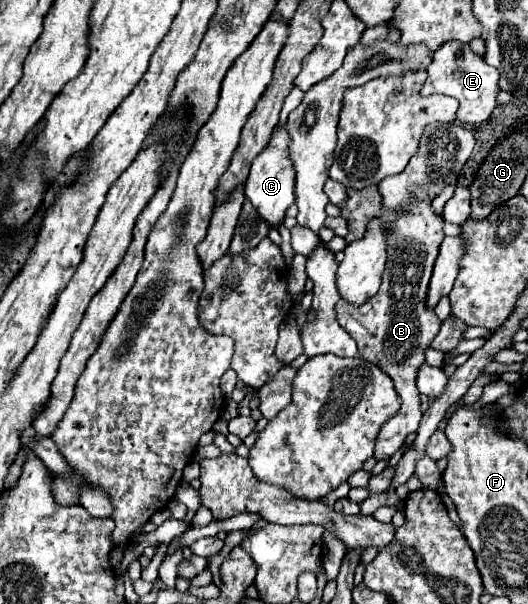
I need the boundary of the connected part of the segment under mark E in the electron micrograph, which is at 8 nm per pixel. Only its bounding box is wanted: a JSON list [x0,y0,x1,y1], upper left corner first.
[420,41,500,125]

